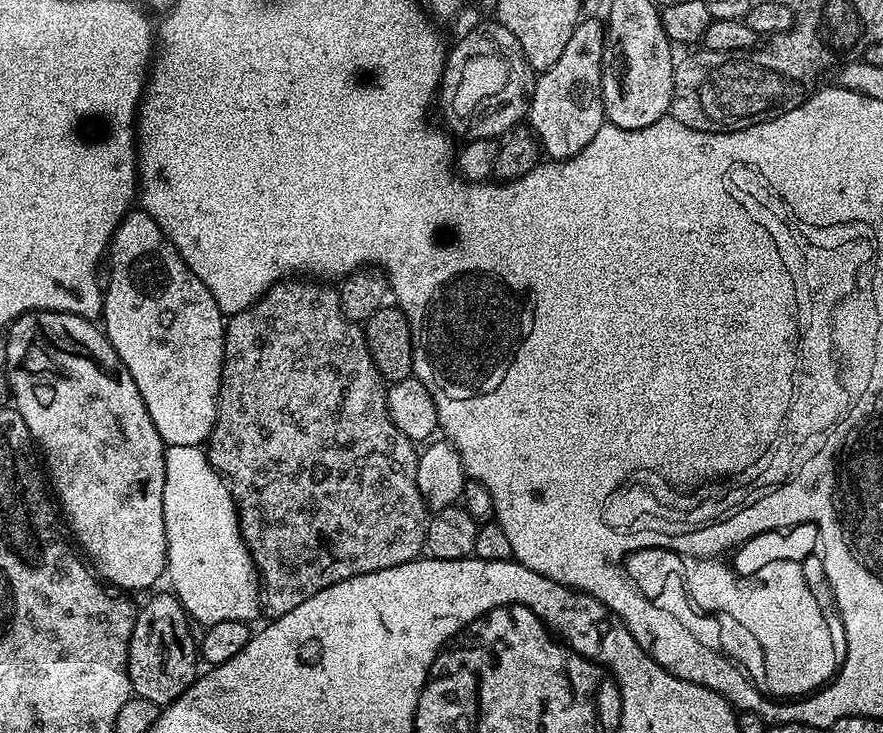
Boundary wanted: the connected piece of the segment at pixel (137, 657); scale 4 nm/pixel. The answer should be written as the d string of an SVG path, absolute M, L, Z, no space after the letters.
M168 590L137 611L128 647L128 673L135 695L163 706L177 700L195 682L198 640L195 635L192 637L191 627L190 617L180 605L180 599Z

